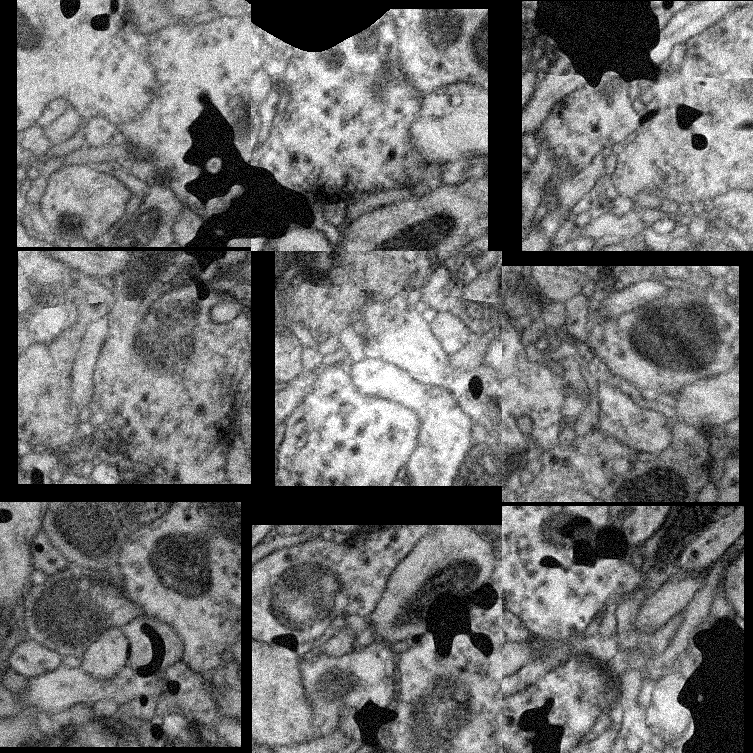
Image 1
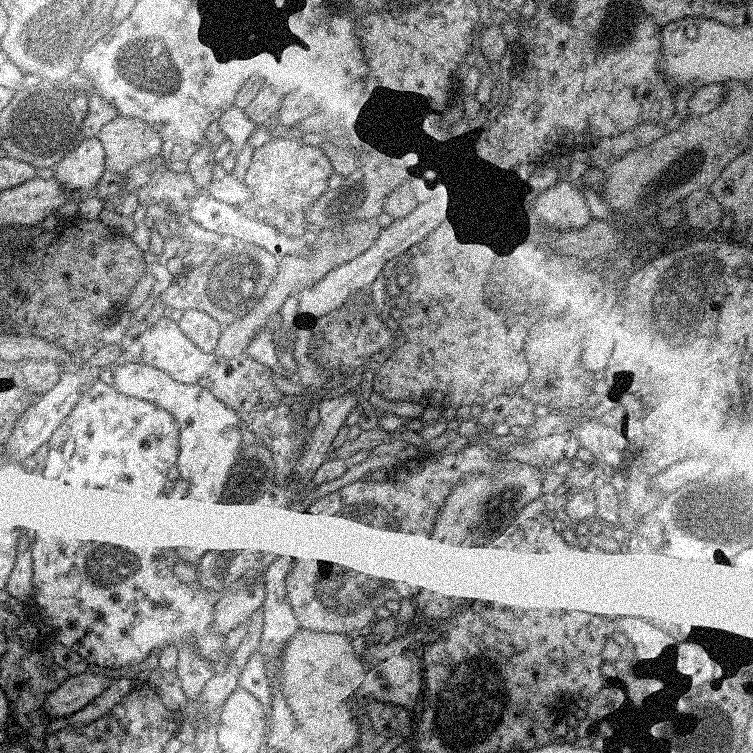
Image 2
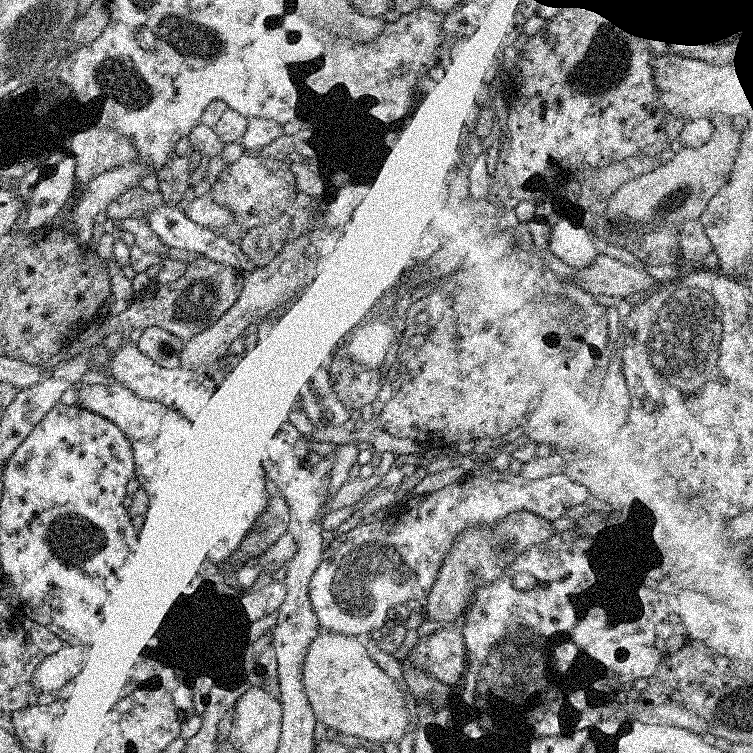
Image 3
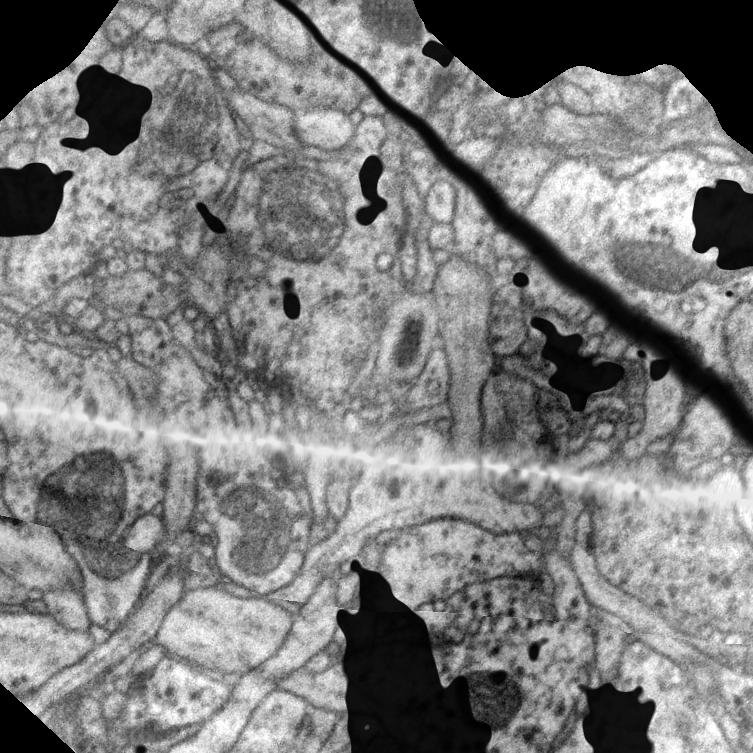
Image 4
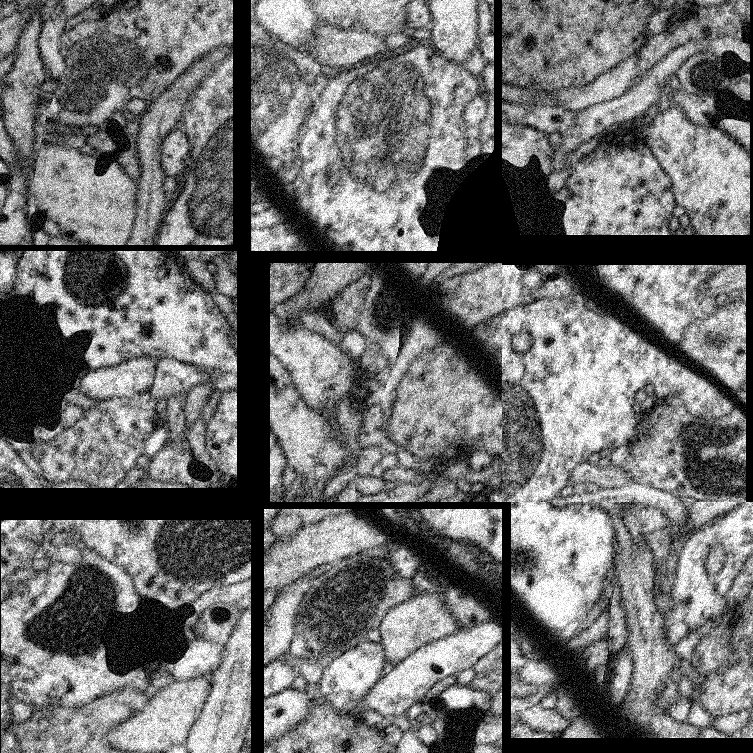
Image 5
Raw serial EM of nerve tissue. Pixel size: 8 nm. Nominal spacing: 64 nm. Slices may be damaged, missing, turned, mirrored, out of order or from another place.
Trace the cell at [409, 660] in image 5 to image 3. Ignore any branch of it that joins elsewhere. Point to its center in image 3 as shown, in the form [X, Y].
[97, 194]

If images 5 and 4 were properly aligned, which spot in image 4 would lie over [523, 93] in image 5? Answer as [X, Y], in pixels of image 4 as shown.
[639, 618]

